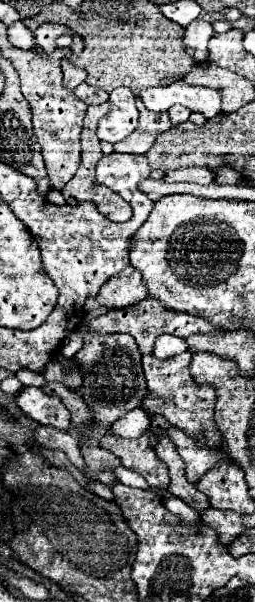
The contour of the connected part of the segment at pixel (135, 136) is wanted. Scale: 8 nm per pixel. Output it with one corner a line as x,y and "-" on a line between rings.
137,101
137,107
139,107
139,113
141,113
139,115
139,125
127,139
115,143
115,151
147,153
155,145
157,135
171,129
171,119
169,119
167,111
163,111
163,113
149,111
141,101

